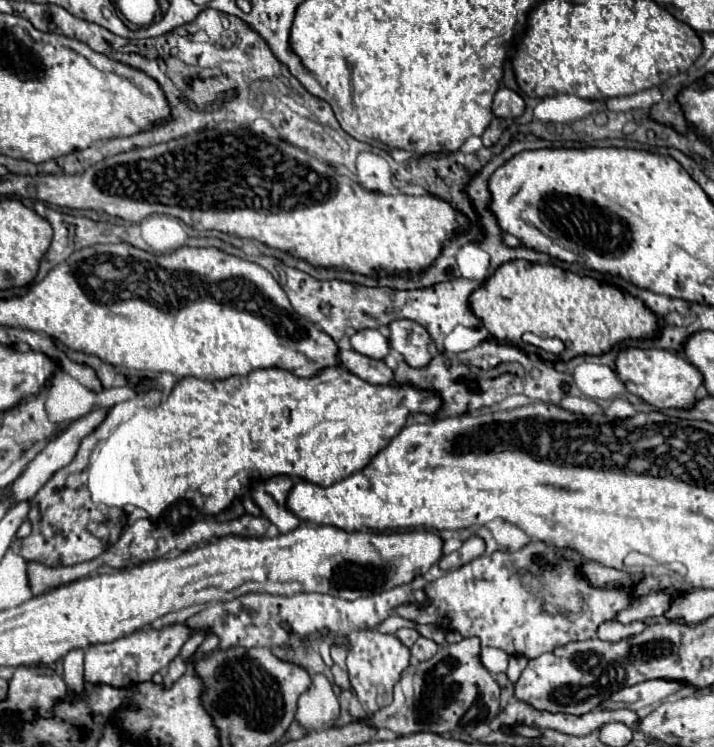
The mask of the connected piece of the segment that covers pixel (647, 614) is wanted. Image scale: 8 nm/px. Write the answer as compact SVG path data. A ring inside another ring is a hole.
M651 591L651 595L635 599L625 611L617 613L615 621L619 623L633 623L633 621L645 621L651 617L661 617L669 607L669 595L663 595L661 591Z

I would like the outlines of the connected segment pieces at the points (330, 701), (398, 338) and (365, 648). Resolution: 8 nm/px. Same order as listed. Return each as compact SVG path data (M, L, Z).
M315 675L311 687L299 697L295 719L307 731L319 731L335 723L339 717L339 699L325 675Z
M399 319L389 325L389 331L391 331L389 335L391 347L399 351L411 367L427 367L431 363L433 359L433 355L429 353L431 337L425 327Z
M365 629L355 635L347 655L347 669L351 687L359 697L361 707L367 715L373 715L375 711L391 703L393 687L407 665L409 665L409 649L395 635L385 635L379 633L377 629Z

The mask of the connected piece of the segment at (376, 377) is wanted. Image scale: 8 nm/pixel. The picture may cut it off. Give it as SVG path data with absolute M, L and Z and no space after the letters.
M339 351L339 359L341 359L345 369L349 369L351 373L355 373L357 377L361 377L363 381L367 381L371 385L391 385L391 383L395 383L393 371L383 361L369 359L365 355L355 353L355 351Z

